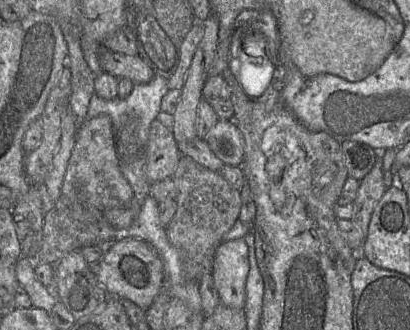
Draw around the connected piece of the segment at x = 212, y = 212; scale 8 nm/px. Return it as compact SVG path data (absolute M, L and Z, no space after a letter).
M186 155L180 156L171 178L177 189L177 210L166 227L167 237L179 252L186 279L199 283L202 276L212 274L215 251L223 236L239 219L240 191L232 187L220 172L206 168Z

